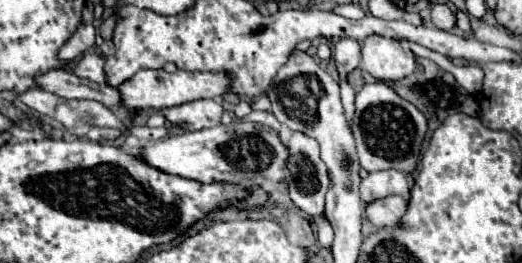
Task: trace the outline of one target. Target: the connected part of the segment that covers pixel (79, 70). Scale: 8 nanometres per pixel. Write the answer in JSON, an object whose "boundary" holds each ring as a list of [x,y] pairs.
{"boundary":[[[85,54],[81,60],[75,62],[73,74],[81,76],[81,78],[87,78],[91,82],[97,82],[97,84],[107,84],[105,58],[99,56],[99,54]]]}

